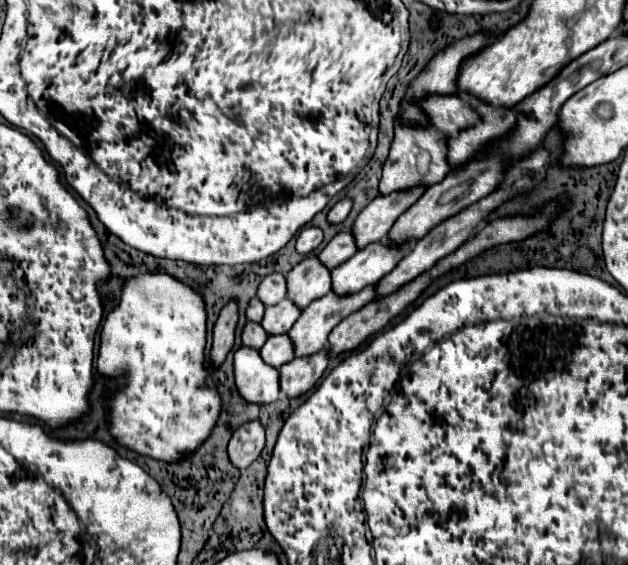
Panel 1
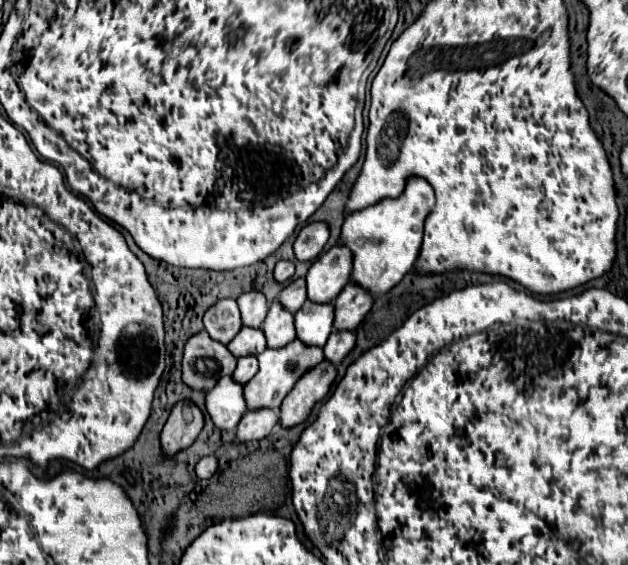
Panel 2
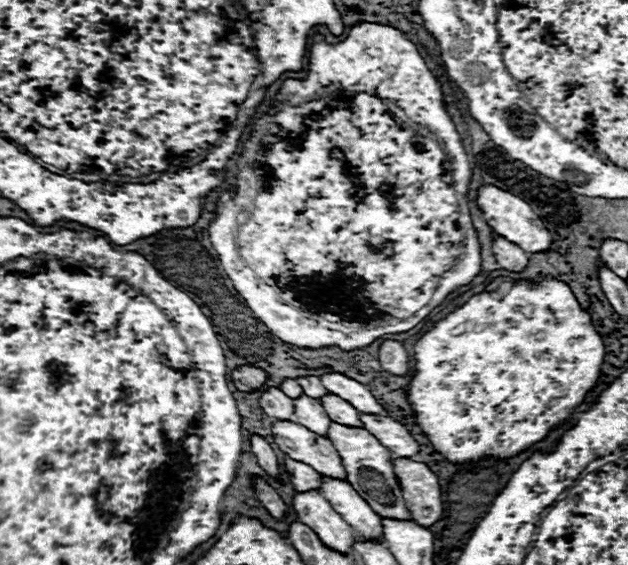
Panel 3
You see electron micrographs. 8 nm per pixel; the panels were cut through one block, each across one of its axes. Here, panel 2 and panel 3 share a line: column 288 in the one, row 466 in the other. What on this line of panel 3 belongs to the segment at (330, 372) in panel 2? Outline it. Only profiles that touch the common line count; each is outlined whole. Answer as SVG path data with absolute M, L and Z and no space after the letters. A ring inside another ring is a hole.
M394 458L392 466L412 520L422 526L432 526L442 516L438 478L426 464L410 458Z

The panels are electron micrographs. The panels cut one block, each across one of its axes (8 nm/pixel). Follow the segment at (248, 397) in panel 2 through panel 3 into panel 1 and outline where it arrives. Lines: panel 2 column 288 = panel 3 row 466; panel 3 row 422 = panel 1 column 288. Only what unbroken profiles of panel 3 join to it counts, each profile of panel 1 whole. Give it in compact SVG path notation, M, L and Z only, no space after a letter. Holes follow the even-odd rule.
M368 286L352 296L336 296L336 294L328 292L326 296L314 300L312 306L308 306L308 310L304 310L300 314L300 318L294 322L292 330L288 330L288 338L292 340L292 346L294 346L294 356L312 356L312 354L320 352L326 346L326 340L328 340L328 334L332 332L332 328L338 326L342 318L364 308L374 298L372 290L374 290L374 286Z

